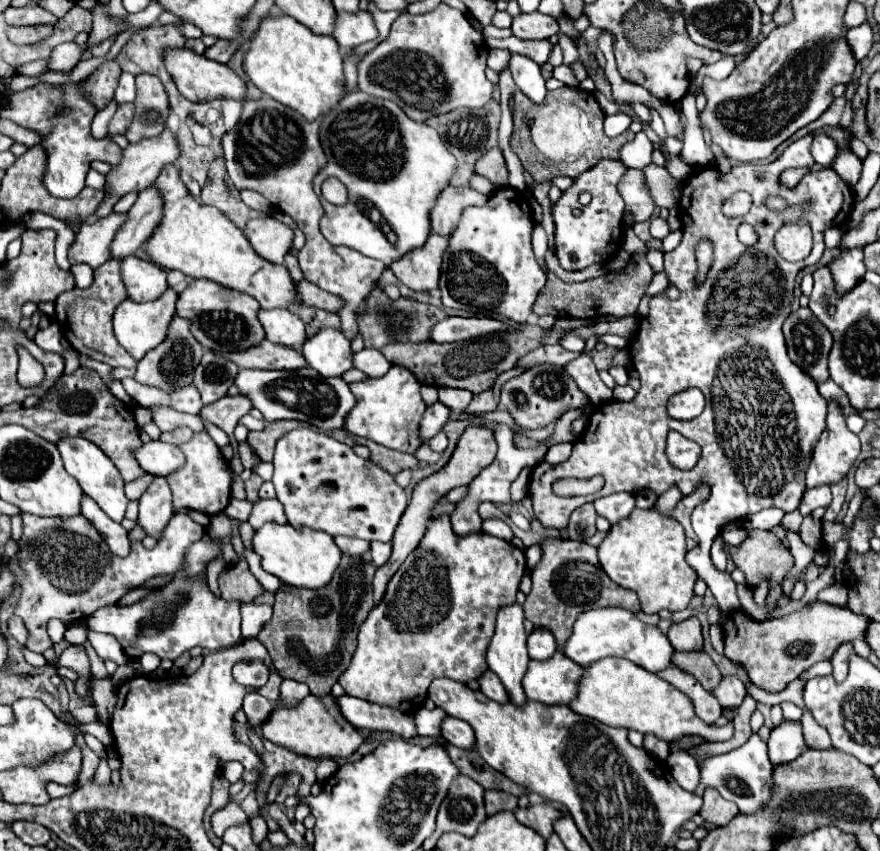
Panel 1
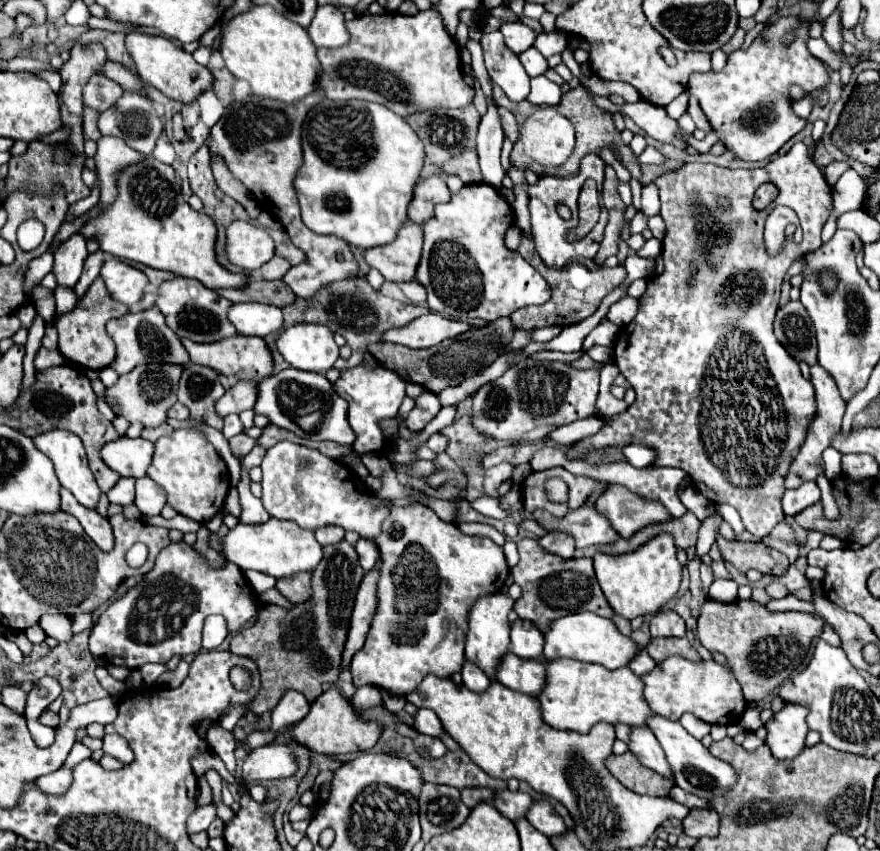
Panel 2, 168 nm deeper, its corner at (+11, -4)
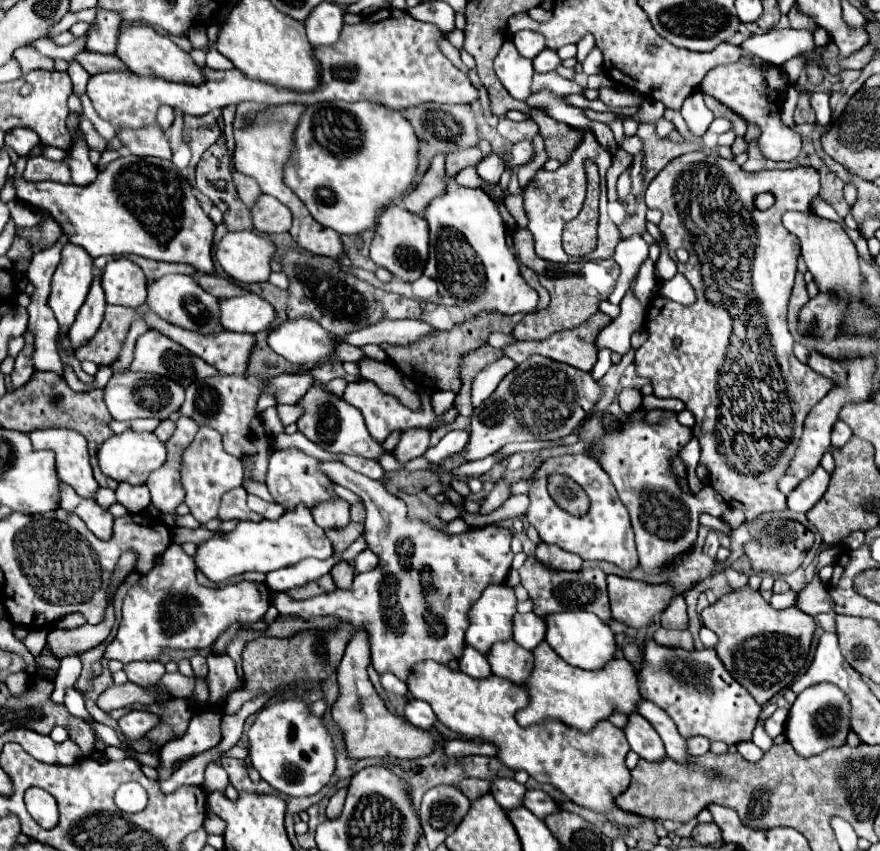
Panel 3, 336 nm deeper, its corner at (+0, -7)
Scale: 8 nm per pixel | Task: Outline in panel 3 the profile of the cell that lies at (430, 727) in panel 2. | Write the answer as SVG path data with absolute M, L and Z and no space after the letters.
M407 699L407 703L405 703L405 719L409 723L413 723L415 727L431 729L437 717L433 715L433 709L429 707L429 703L419 701L419 699Z

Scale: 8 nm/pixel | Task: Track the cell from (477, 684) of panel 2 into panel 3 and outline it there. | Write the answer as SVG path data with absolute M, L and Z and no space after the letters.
M467 645L459 657L459 669L477 679L491 675L491 667L489 667L485 655L479 655L479 651L475 651L473 647L467 647Z

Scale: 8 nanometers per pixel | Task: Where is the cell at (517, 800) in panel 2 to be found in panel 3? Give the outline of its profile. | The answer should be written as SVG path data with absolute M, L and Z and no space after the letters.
M495 779L491 781L491 795L503 809L513 809L523 805L525 785L519 785L513 779Z

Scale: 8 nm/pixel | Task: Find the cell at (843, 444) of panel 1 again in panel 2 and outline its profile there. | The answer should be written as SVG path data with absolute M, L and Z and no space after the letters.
M812 366L810 368L810 374L812 374L812 386L816 390L816 416L808 428L808 434L806 434L806 440L798 452L798 456L794 458L790 470L788 470L788 476L786 476L786 488L798 488L800 484L808 482L808 480L816 480L820 474L824 474L824 460L822 460L822 452L832 444L832 438L838 434L840 430L840 424L842 424L842 416L844 416L844 410L846 410L846 402L842 400L836 384L834 384L834 378L820 366Z

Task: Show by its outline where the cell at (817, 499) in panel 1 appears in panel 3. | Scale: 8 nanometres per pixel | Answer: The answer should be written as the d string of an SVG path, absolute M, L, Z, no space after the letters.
M819 465L807 479L803 479L803 483L799 483L799 487L795 487L795 491L787 495L787 507L791 511L807 513L823 497L827 485L829 485L829 473Z

